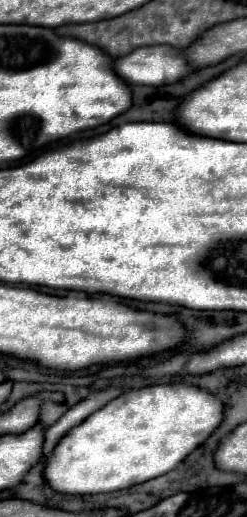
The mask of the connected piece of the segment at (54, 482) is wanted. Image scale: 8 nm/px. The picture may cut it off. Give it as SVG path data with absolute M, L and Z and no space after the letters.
M185 383L153 385L137 391L127 391L111 401L111 405L99 409L99 413L91 413L91 417L87 417L83 425L75 425L75 429L71 429L71 433L67 433L67 437L63 437L63 441L55 445L55 453L45 459L43 477L53 491L69 495L95 495L129 489L131 485L145 483L175 469L219 427L221 419L221 401L205 389L197 389Z

